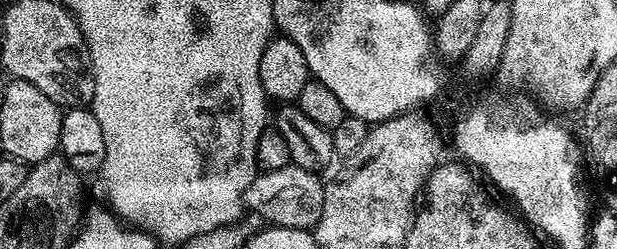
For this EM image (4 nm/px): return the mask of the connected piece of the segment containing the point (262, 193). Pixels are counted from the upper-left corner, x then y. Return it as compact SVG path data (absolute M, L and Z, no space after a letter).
M292 164L278 170L258 173L245 193L244 209L258 214L270 227L286 226L292 230L309 230L316 227L321 209L325 187L316 173L309 173Z

